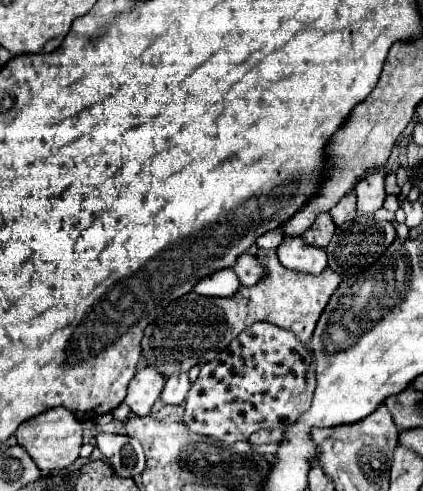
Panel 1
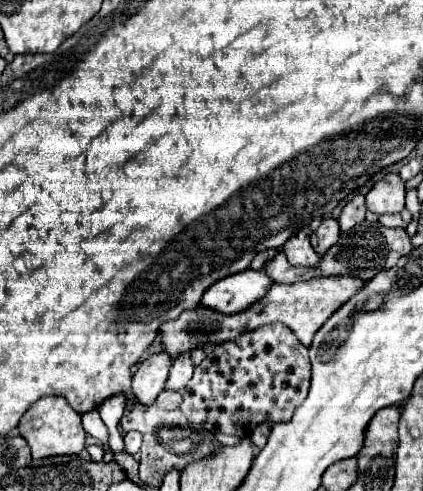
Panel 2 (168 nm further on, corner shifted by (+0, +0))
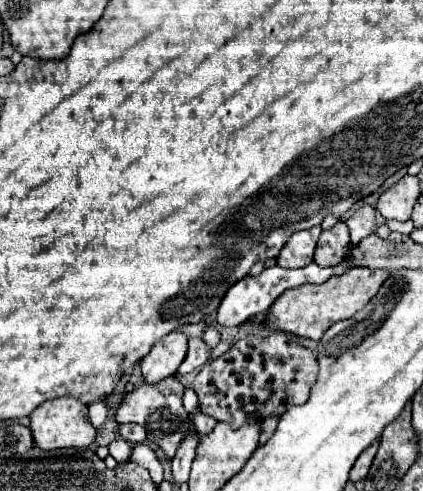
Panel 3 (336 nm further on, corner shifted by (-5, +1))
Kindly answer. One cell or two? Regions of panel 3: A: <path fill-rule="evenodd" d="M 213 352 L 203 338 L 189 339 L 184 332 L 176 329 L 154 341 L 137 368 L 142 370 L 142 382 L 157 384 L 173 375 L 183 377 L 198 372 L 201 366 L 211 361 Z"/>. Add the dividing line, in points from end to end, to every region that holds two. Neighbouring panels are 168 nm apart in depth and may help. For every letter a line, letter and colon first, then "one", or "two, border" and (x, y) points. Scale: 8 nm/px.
A: two, border (189, 339), (186, 353), (177, 367), (176, 374)

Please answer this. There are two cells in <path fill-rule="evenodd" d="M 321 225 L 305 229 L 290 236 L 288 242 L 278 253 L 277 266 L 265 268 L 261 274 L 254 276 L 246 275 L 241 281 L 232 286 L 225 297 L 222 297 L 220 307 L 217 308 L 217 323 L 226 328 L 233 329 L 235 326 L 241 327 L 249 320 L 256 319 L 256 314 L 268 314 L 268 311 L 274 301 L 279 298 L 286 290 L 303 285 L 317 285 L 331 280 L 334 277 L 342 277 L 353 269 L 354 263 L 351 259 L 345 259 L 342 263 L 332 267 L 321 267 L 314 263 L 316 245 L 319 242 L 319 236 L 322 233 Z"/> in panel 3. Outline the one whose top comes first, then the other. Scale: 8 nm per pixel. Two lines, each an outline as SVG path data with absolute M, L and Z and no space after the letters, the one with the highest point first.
M316 225L290 236L278 253L277 265L281 268L298 269L311 264L322 231L321 225Z
M345 259L342 263L332 267L321 267L312 261L311 264L303 266L303 268L288 269L277 265L273 266L273 268L265 268L256 277L246 275L245 278L236 282L236 285L226 292L225 297L222 297L220 307L217 308L217 323L230 329L235 326L241 327L247 321L256 319L254 317L256 314L262 314L262 312L264 312L264 315L268 314L274 301L286 290L291 290L291 288L297 286L322 284L331 280L331 278L342 277L344 274L349 273L349 270L353 269L353 267L354 263L351 259Z

